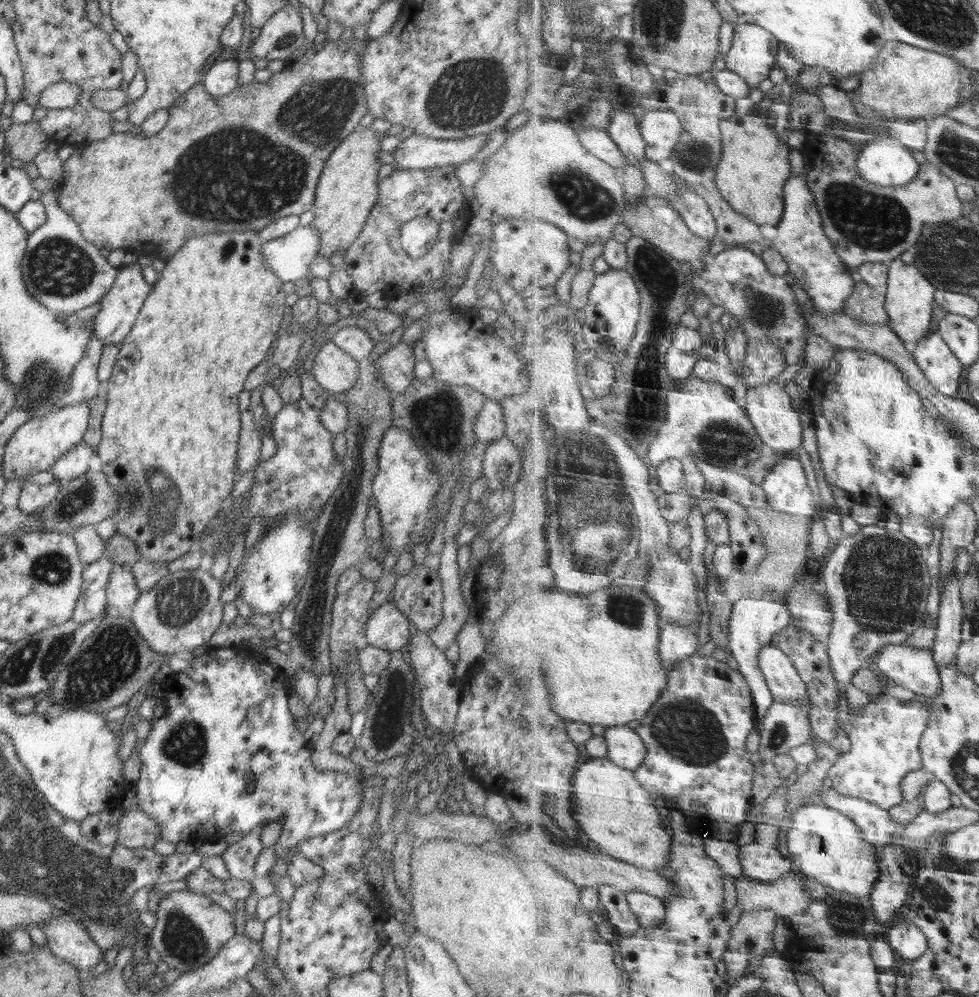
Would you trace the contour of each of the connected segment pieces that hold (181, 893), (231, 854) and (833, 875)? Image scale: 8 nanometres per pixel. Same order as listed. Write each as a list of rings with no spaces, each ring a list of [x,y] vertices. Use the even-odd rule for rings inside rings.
[[[182,889],[166,893],[158,904],[156,926],[148,945],[158,961],[168,963],[168,967],[187,973],[208,962],[224,943],[235,934],[232,915],[214,903],[207,895]]]
[[[263,826],[254,828],[248,831],[241,840],[226,847],[222,858],[226,861],[230,876],[238,878],[238,880],[255,883],[254,866],[256,858],[264,849],[260,839],[262,830],[264,830]]]
[[[825,804],[804,805],[792,815],[792,820],[783,821],[783,827],[787,831],[788,851],[794,860],[792,870],[817,878],[836,891],[848,891],[862,898],[872,896],[883,869],[876,856],[875,844],[863,836],[861,826],[847,813]]]

